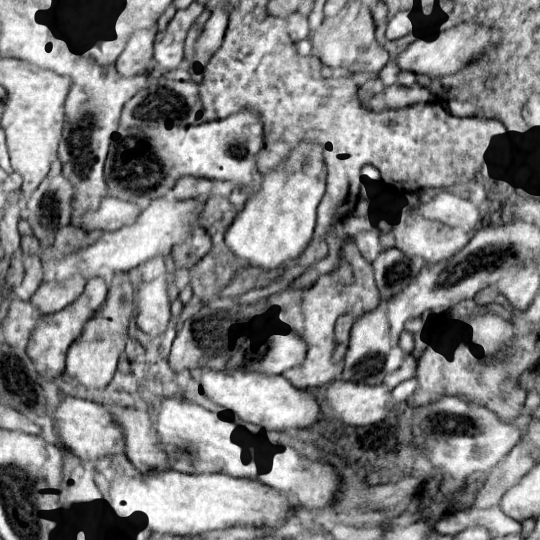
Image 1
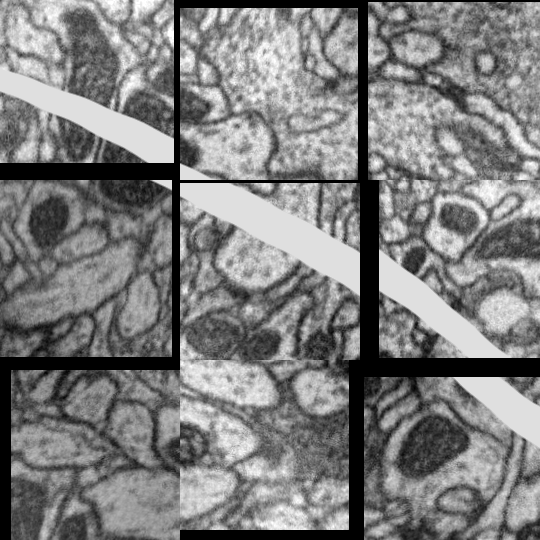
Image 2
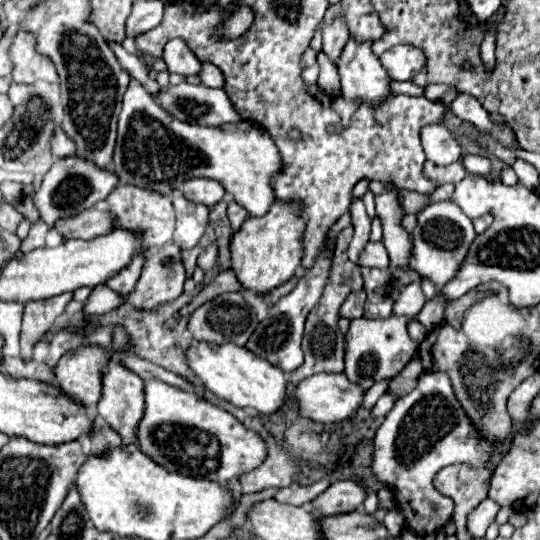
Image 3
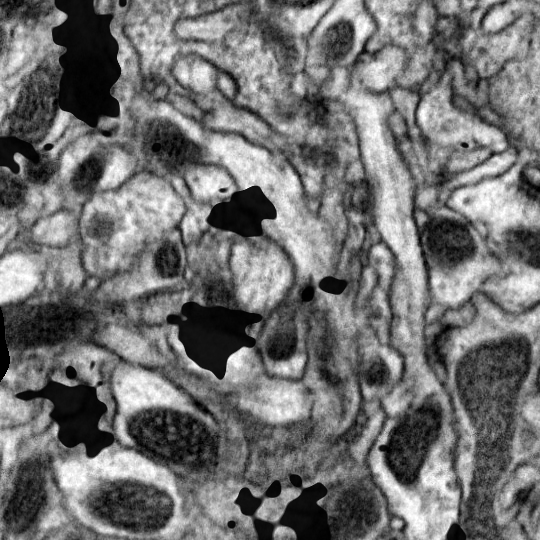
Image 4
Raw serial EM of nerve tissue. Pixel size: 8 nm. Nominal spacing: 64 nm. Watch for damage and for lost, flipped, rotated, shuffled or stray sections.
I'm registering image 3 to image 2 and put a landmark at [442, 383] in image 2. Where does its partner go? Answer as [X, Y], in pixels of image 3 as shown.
[447, 361]

